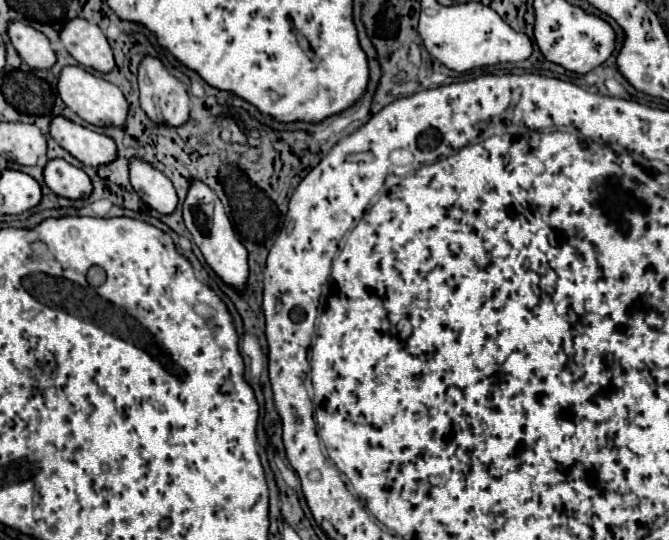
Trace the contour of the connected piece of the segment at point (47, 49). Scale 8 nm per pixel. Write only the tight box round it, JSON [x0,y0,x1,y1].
[8,22,56,70]

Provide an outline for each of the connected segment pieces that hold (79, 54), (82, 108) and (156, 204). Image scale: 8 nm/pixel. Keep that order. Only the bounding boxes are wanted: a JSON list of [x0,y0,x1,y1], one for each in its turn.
[[60,18,116,72],[58,66,128,128],[130,160,178,214]]

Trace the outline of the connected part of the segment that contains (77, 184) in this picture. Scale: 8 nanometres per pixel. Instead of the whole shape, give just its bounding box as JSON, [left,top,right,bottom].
[44,160,92,200]

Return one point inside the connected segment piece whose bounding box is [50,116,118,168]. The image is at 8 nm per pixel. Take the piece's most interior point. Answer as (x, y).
(93, 149)

